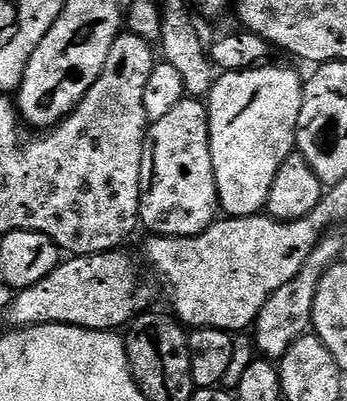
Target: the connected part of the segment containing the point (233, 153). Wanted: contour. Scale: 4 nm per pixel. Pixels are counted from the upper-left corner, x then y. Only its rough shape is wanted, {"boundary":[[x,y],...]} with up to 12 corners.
{"boundary":[[293,68],[221,72],[207,97],[217,202],[264,209],[297,147]]}

